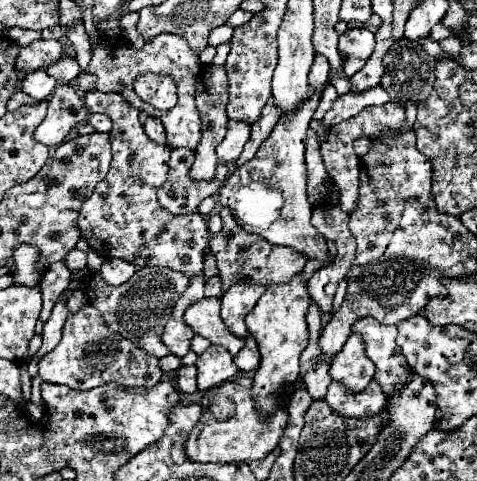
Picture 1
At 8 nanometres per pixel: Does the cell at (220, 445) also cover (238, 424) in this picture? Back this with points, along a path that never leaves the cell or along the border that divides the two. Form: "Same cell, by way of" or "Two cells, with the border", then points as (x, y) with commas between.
Same cell, by way of (230, 436)

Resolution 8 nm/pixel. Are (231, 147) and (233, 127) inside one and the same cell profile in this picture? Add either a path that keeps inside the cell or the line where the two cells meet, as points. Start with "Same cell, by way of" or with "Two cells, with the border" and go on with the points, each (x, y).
Same cell, by way of (234, 137)

